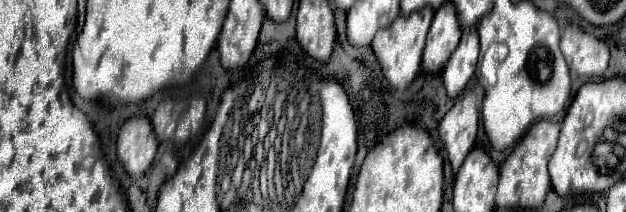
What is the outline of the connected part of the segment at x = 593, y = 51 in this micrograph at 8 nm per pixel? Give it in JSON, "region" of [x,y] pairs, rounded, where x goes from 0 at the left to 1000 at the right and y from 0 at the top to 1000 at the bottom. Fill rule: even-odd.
{"region":[[[907,123],[895,179],[895,236],[911,340],[923,358],[962,358],[971,321],[974,236],[958,179],[936,160],[923,123]]]}

